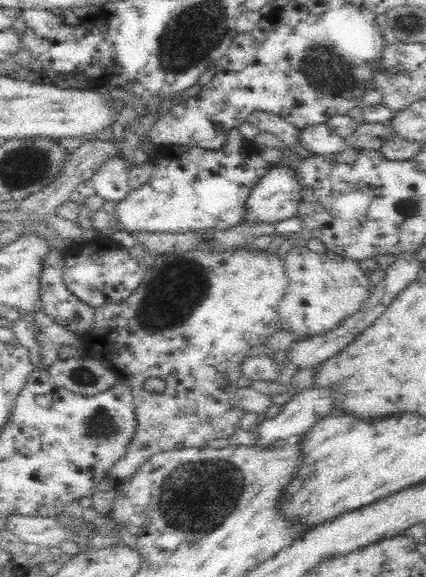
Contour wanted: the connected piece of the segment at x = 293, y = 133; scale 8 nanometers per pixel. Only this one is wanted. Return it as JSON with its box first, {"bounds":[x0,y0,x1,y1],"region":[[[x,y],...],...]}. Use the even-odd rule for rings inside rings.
{"bounds":[245,111,299,149],"region":[[[256,111],[248,115],[245,121],[257,126],[262,132],[272,133],[278,137],[288,149],[299,145],[299,129],[275,114]]]}

